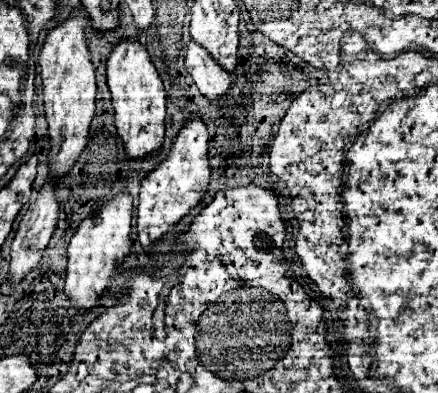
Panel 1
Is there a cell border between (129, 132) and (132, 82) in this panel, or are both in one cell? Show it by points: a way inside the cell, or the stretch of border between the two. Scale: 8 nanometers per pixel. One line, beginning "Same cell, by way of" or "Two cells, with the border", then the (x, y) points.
Same cell, by way of (131, 132), (136, 117)

